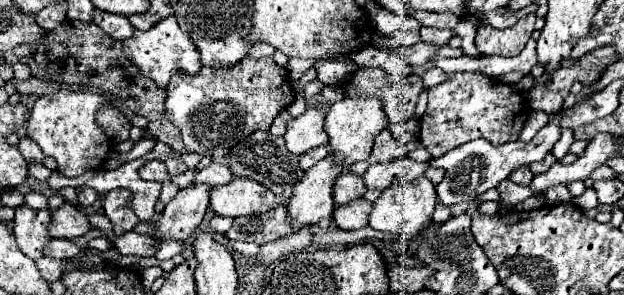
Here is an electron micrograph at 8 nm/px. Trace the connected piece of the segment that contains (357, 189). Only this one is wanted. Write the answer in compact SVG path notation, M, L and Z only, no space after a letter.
M344 172L334 184L334 200L336 200L336 204L342 206L342 204L362 198L366 194L366 190L368 188L364 186L362 176L356 176L352 172Z

